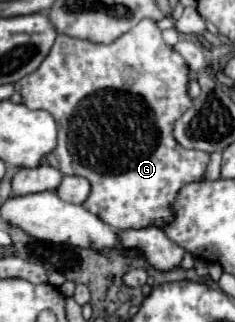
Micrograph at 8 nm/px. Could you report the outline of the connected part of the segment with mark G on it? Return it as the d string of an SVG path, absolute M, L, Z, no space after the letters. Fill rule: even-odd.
M142 19L132 31L124 33L110 45L58 35L54 49L48 53L40 67L22 77L16 85L22 103L30 109L48 111L58 123L58 145L52 153L44 155L40 165L50 165L64 175L86 177L92 185L84 207L100 217L104 223L120 229L140 229L172 221L170 203L182 185L198 181L210 159L208 153L188 151L178 147L172 137L174 121L192 105L188 97L188 65L182 55L162 41L162 33L154 19Z

